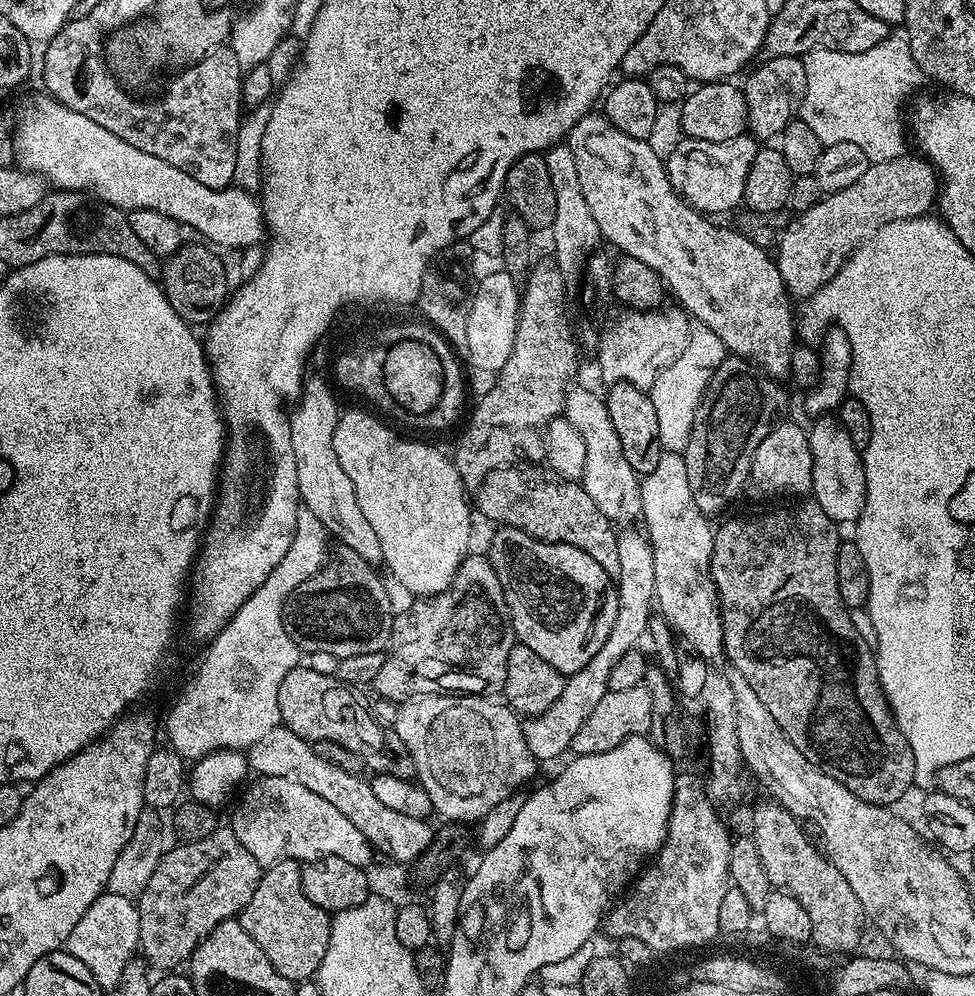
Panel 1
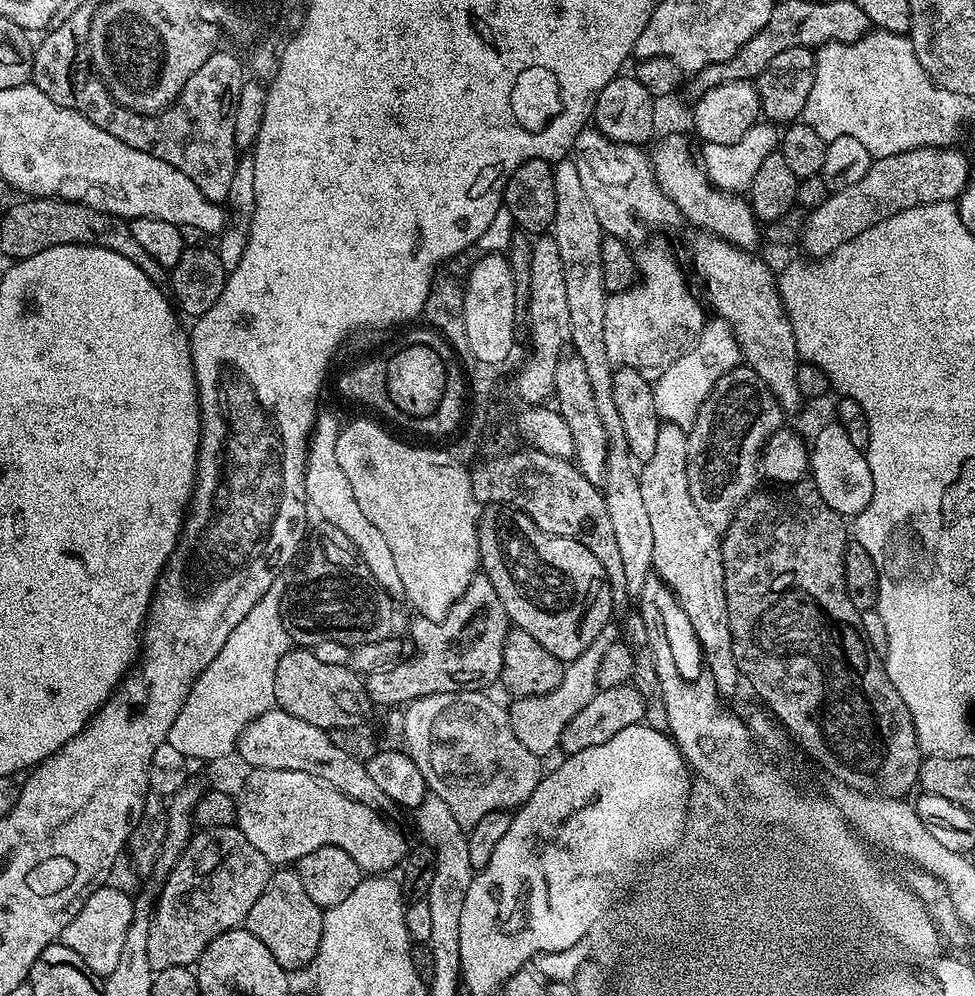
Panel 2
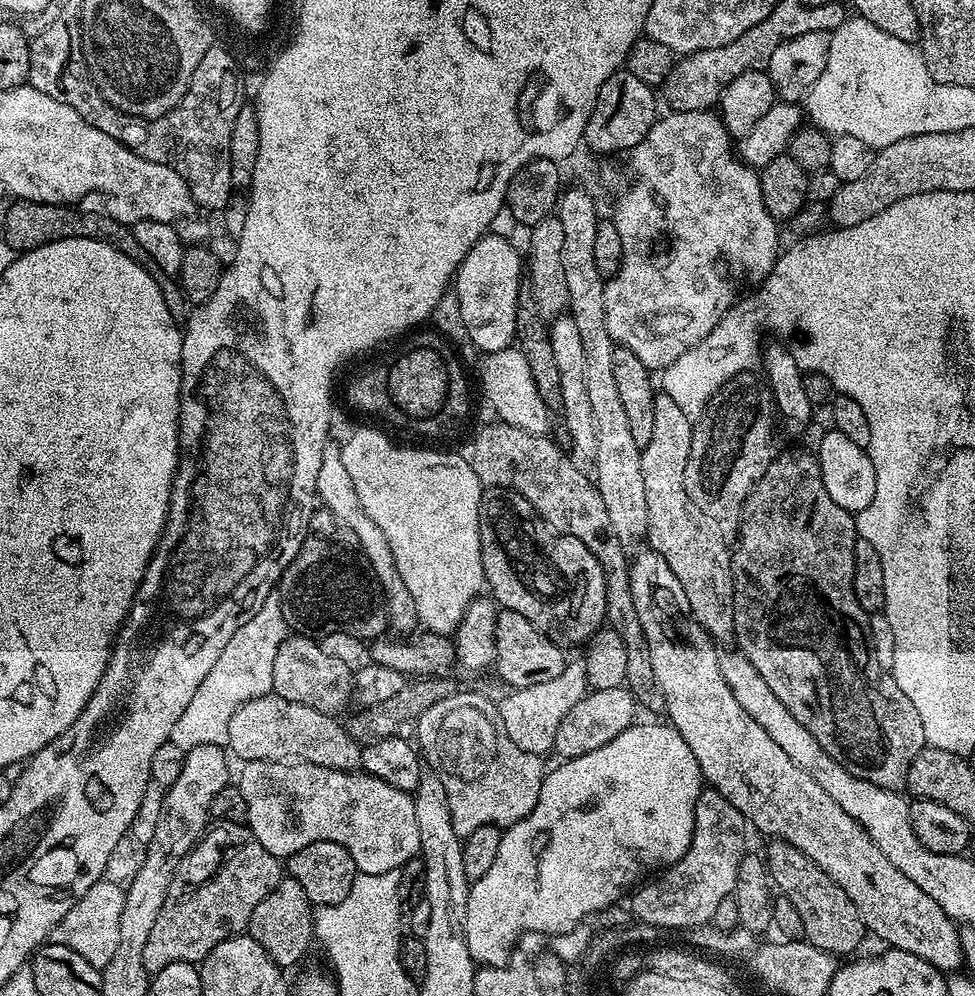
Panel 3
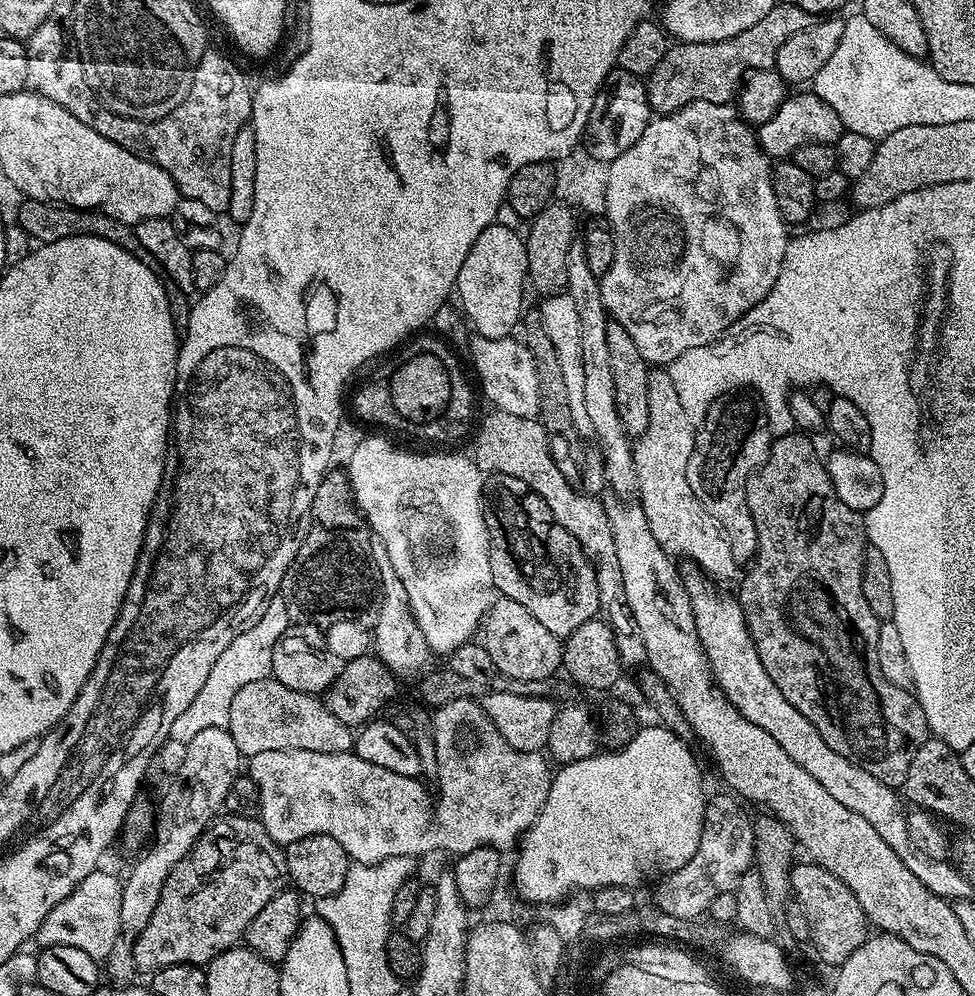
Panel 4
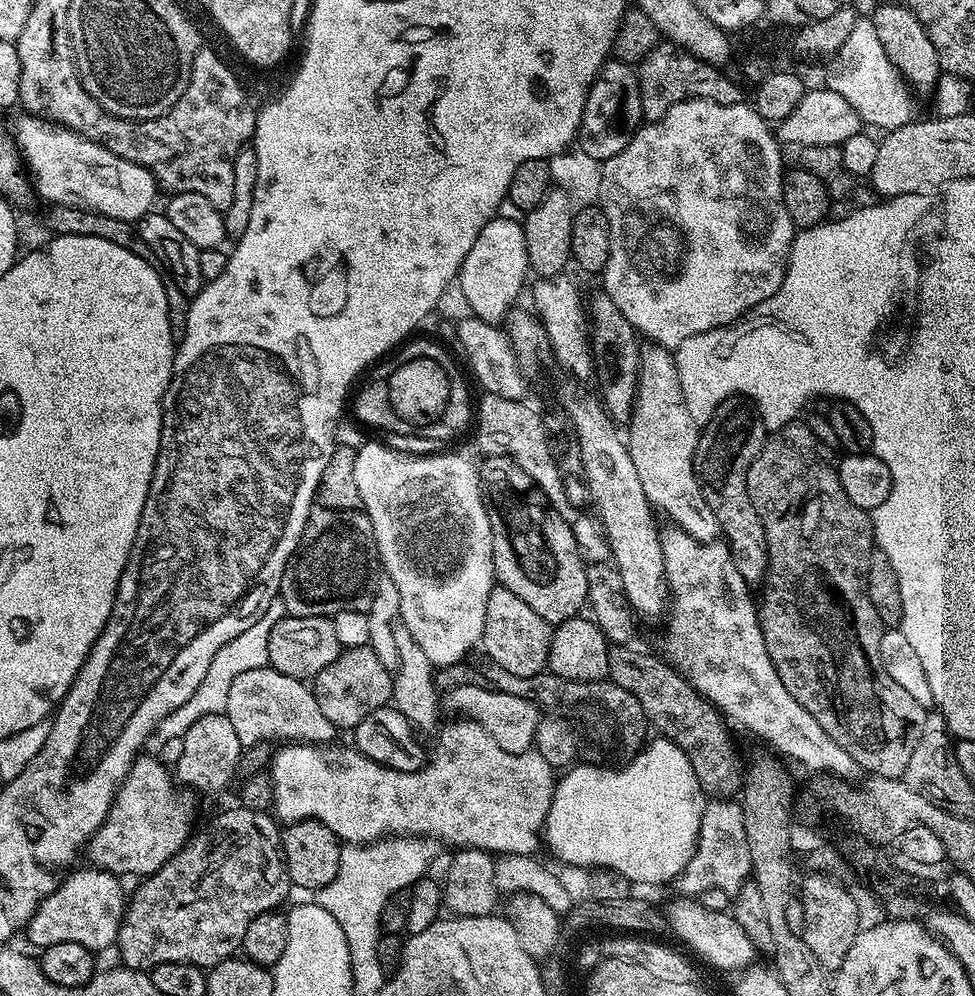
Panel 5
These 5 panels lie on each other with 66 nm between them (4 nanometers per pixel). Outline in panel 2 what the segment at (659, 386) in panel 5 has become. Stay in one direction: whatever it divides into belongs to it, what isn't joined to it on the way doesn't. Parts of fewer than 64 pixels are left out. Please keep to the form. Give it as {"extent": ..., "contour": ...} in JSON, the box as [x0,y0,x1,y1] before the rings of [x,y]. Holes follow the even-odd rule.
{"extent":[638,423,742,694],"contour":[[[661,423],[654,455],[643,461],[638,472],[642,502],[646,505],[646,514],[650,517],[654,533],[652,567],[655,575],[676,595],[682,616],[688,619],[701,650],[707,655],[708,670],[717,688],[721,693],[728,694],[735,690],[736,683],[741,683],[742,677],[730,638],[720,536],[702,518],[702,514],[698,514],[694,498],[690,498],[690,486],[686,478],[687,449],[687,431],[677,424]]]}

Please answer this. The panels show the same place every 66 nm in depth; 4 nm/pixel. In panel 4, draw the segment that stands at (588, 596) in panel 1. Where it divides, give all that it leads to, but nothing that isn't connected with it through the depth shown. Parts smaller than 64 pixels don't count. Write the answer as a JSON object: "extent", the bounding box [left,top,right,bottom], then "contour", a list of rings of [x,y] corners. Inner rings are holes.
{"extent":[484,475,600,638],"contour":[[[489,475],[484,481],[484,521],[488,531],[490,550],[490,574],[492,587],[500,596],[514,598],[521,606],[526,606],[550,634],[561,638],[568,637],[584,622],[597,619],[600,603],[598,602],[598,578],[592,569],[592,563],[582,546],[562,526],[558,526],[547,515],[531,516],[524,509],[524,496],[529,495],[526,482],[509,476]]]}

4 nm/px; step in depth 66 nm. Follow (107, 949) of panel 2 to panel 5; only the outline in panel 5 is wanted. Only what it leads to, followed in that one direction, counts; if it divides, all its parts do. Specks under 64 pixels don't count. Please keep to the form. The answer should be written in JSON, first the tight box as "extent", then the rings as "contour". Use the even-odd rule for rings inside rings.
{"extent":[26,866,126,950],"contour":[[[91,866],[85,869],[85,872],[73,871],[65,875],[60,885],[45,900],[40,901],[35,914],[28,920],[26,935],[36,950],[49,948],[58,942],[78,942],[78,946],[86,946],[93,950],[111,949],[115,945],[116,935],[120,929],[120,923],[124,920],[126,907],[126,892],[124,896],[124,888],[120,885],[123,884],[121,877],[114,876],[110,872],[101,872],[100,869]]]}

